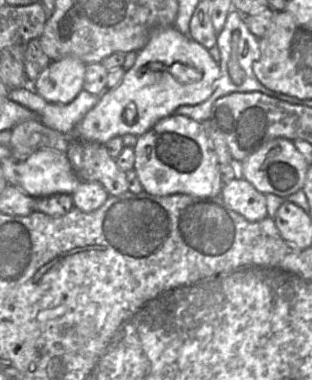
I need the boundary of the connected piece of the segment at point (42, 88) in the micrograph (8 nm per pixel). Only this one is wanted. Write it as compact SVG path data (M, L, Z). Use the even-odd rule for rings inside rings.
M72 56L51 61L31 88L48 102L69 103L83 89L86 65Z

